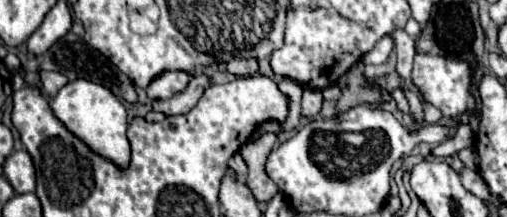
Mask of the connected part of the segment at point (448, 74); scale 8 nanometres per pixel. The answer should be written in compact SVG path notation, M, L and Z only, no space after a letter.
M417 53L415 55L415 79L417 87L425 95L425 99L443 111L445 117L453 117L467 109L469 99L469 85L471 85L471 69L469 63L457 61L445 55L432 55L431 53Z

